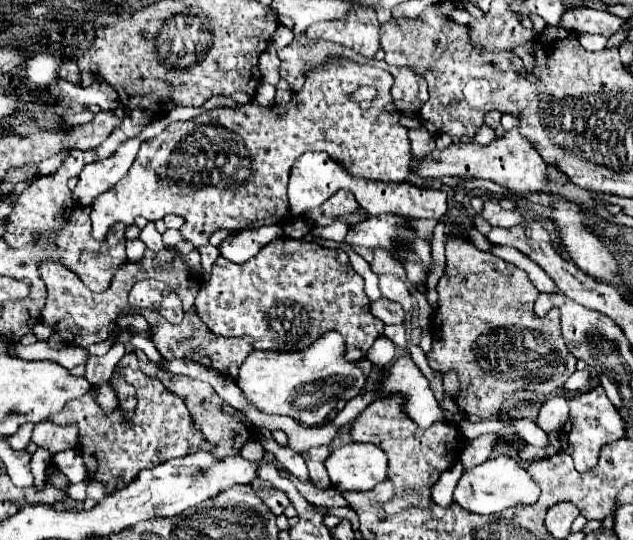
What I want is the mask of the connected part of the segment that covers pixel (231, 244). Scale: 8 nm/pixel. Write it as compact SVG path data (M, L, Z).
M267 225L261 229L251 229L243 233L231 233L223 243L221 243L221 253L225 259L233 263L243 263L257 253L265 245L265 241L271 241L275 237L283 235L283 225Z

